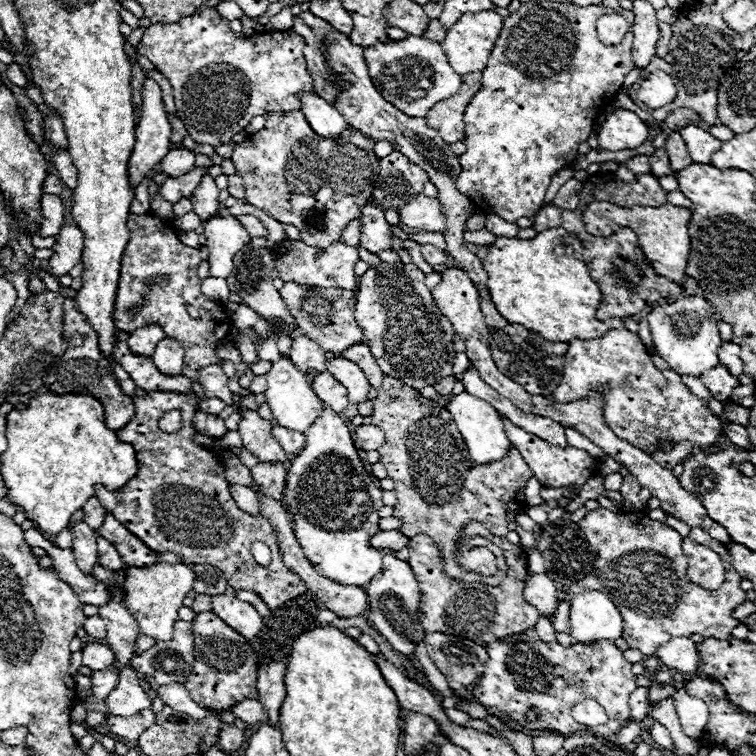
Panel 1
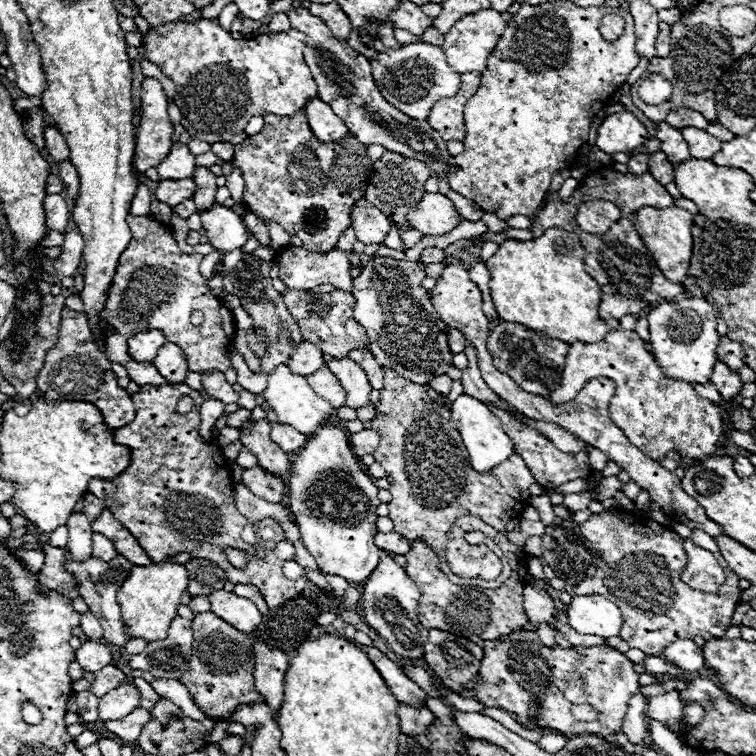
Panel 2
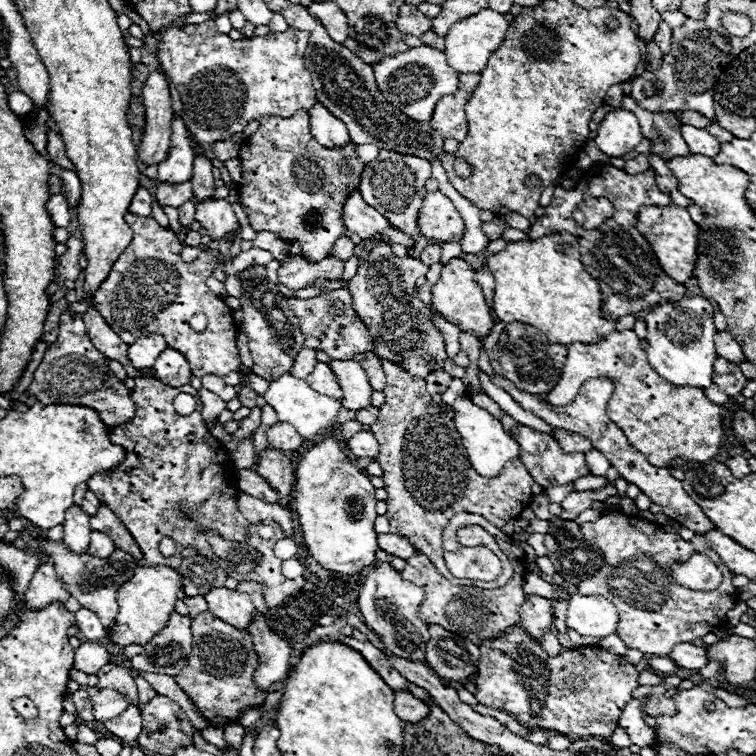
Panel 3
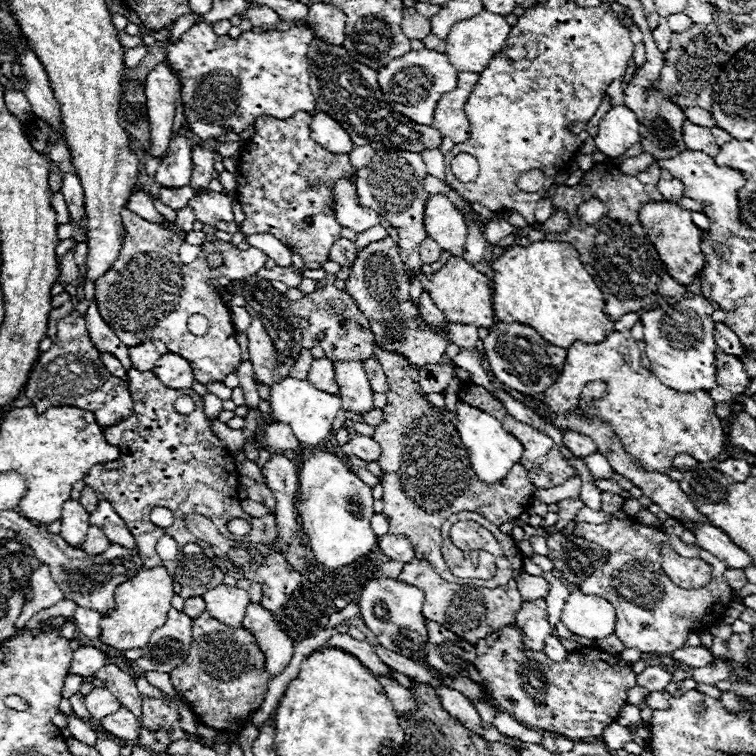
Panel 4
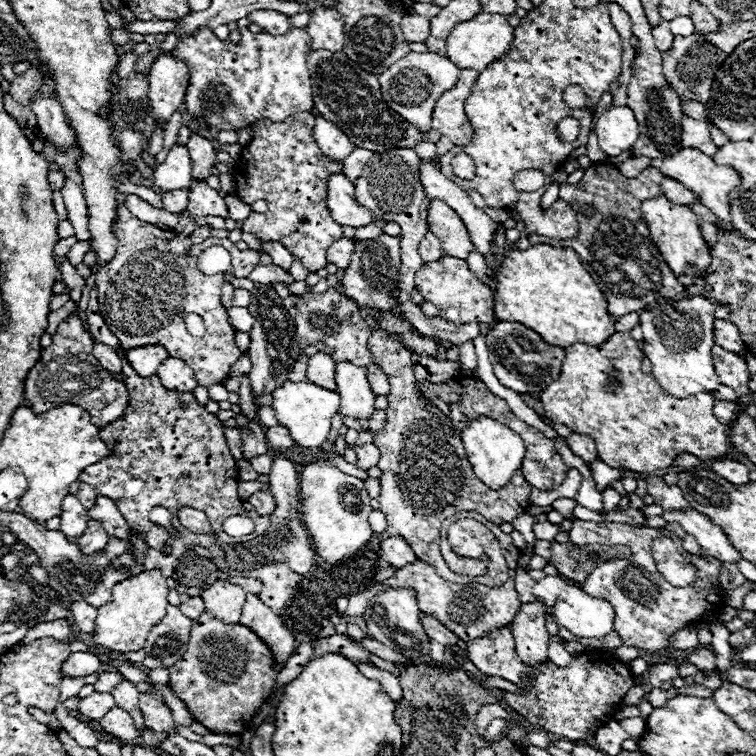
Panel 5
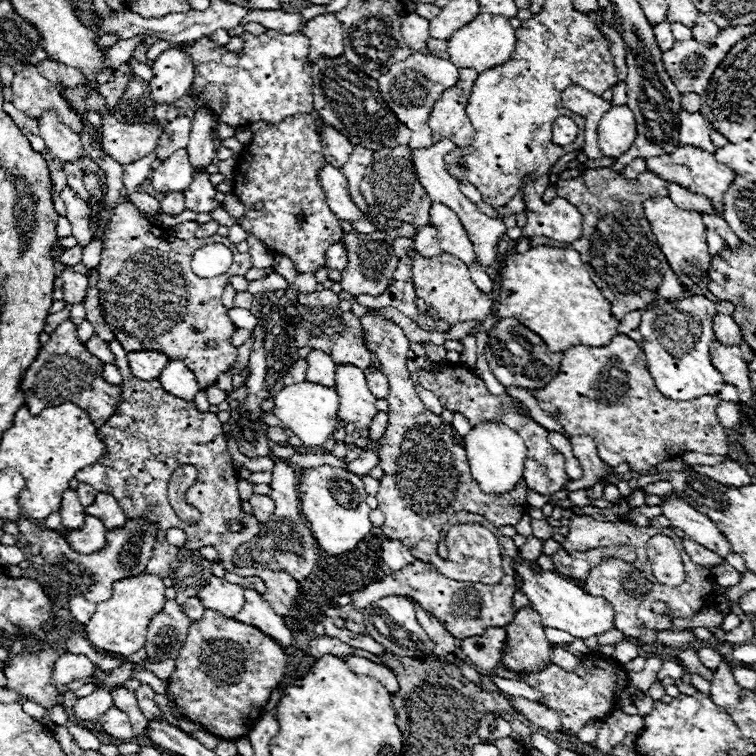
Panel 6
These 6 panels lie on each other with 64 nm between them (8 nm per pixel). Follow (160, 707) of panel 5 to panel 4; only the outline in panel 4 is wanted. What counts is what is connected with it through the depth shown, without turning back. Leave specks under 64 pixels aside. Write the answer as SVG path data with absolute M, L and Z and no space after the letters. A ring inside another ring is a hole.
M142 698L142 728L148 732L140 732L140 744L154 752L166 752L170 742L186 738L178 722L178 710L168 700Z

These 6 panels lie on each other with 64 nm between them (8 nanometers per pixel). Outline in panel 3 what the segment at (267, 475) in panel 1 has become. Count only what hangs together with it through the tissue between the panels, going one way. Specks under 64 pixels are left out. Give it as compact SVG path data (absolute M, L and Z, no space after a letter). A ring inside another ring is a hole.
M252 469L238 470L238 489L254 498L260 498L268 504L278 502L278 494L276 490L272 490L266 480L262 476L258 476L258 472Z

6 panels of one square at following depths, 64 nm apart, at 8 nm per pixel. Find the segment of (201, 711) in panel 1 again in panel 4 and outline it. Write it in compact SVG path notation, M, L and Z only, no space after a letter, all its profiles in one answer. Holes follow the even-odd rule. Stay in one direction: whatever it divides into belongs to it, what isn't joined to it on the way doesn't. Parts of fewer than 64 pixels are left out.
M146 672L146 680L148 680L152 686L160 688L166 696L178 696L178 692L174 690L168 674L164 674L164 672Z

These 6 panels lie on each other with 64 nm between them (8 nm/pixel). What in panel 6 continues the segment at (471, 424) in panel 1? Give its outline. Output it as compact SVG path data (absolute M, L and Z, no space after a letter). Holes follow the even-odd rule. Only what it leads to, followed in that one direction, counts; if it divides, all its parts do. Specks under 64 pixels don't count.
M484 422L472 428L470 434L464 438L464 450L470 462L470 472L478 482L478 486L482 488L482 492L490 494L512 492L524 476L524 462L526 462L524 440L502 424Z

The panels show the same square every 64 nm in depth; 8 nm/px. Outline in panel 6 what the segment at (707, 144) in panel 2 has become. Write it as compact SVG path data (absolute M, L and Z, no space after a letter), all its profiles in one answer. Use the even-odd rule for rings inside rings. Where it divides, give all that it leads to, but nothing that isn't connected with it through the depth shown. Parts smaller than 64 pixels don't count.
M682 108L680 112L680 130L678 130L678 140L680 144L690 144L696 148L702 148L706 152L716 152L714 144L710 142L710 124L700 112L686 112Z

